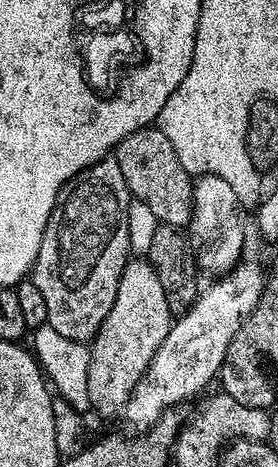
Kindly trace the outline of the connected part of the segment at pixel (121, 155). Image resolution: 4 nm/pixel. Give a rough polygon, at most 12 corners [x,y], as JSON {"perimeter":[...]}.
{"perimeter":[[158,127],[113,150],[132,198],[187,227],[193,177]]}

